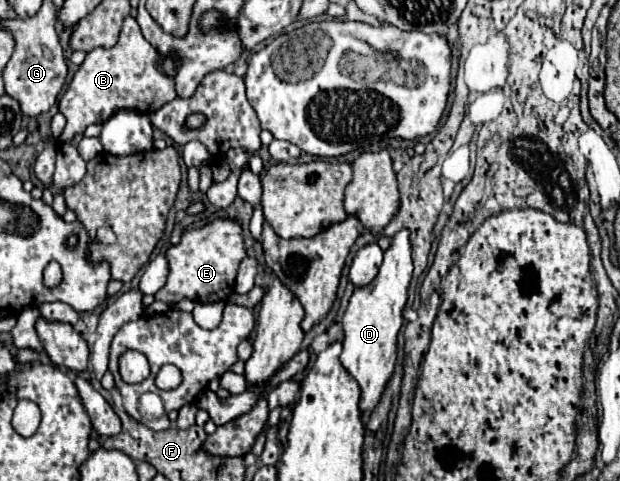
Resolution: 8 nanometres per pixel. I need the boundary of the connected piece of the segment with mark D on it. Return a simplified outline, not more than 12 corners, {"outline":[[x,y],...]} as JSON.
{"outline":[[402,229],[376,279],[342,317],[340,363],[360,385],[362,421],[396,363],[412,279]]}

